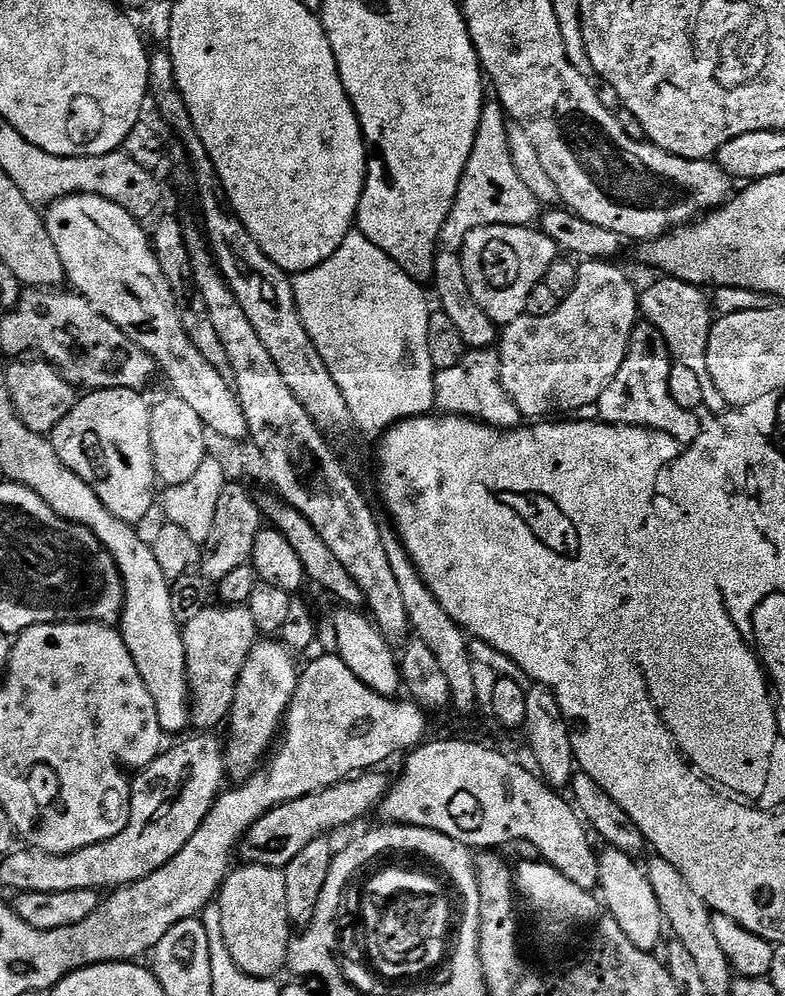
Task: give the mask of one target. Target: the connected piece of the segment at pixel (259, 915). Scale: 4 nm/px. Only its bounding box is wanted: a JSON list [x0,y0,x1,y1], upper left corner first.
[214,864,290,978]

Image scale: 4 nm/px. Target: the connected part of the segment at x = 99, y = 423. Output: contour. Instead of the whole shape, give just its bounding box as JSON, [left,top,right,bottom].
[50,390,157,524]

